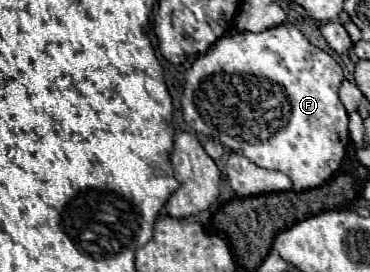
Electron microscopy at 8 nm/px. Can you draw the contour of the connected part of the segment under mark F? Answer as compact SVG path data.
M282 23L262 33L244 31L218 39L186 73L182 113L184 121L194 131L220 141L234 153L246 155L250 161L258 163L258 167L288 175L292 189L304 191L332 179L346 153L350 141L348 113L338 99L338 87L342 81L342 67L330 53L312 45L292 23Z

